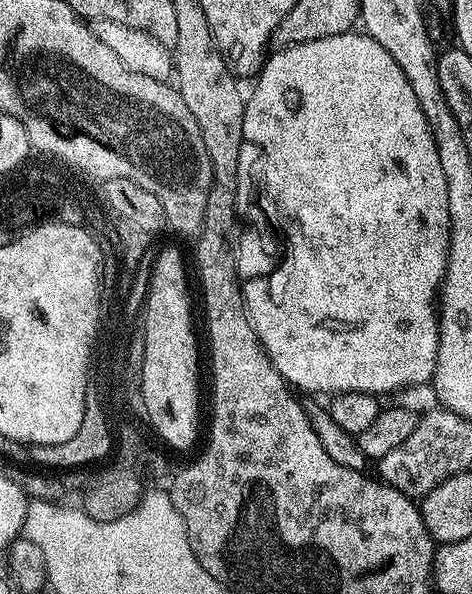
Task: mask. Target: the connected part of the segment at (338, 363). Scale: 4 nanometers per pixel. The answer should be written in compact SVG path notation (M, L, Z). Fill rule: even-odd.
M350 32L339 36L327 36L323 40L311 40L303 44L295 44L294 46L288 46L286 50L270 53L265 60L265 67L262 68L261 75L258 76L257 83L253 86L253 91L248 91L247 94L245 115L243 116L243 132L245 133L245 141L261 143L261 146L265 148L268 161L271 163L271 181L282 188L288 188L291 185L295 188L295 197L292 198L291 196L288 203L288 215L292 217L295 228L293 258L297 258L297 266L293 266L293 282L289 282L289 294L285 294L285 306L281 306L281 310L273 310L273 306L269 306L269 302L265 302L265 310L257 310L257 306L253 306L253 311L249 313L249 318L257 318L257 323L253 326L261 326L261 331L258 334L265 334L265 338L261 342L269 342L269 338L277 338L277 342L269 342L269 347L265 349L265 352L272 362L281 362L281 358L289 358L289 362L293 362L293 358L297 358L297 362L301 362L301 358L305 358L305 366L313 366L313 362L321 362L321 350L329 350L329 354L333 354L333 358L325 358L325 362L333 362L333 366L329 366L329 370L325 370L325 374L309 374L309 370L305 370L305 374L288 374L285 377L288 383L291 379L297 378L296 389L301 392L317 389L326 390L326 395L329 396L342 394L343 392L382 396L381 394L389 394L392 390L401 390L404 386L421 386L424 382L426 385L432 379L437 367L437 349L439 348L439 336L441 335L439 329L439 291L442 282L445 280L445 269L449 266L449 209L447 208L447 176L443 176L443 168L439 164L437 145L433 139L433 133L429 130L423 108L419 108L419 100L415 100L415 92L411 92L411 84L407 80L407 76L403 76L403 68L399 68L399 64L395 64L395 60L391 60L391 52L387 52L387 48L383 48L383 44L379 44L370 34L364 32ZM281 322L325 322L325 334L313 334L313 338L309 338L309 334L297 334L297 338L293 338L293 334L289 334L289 338L285 338L285 334L281 334Z

